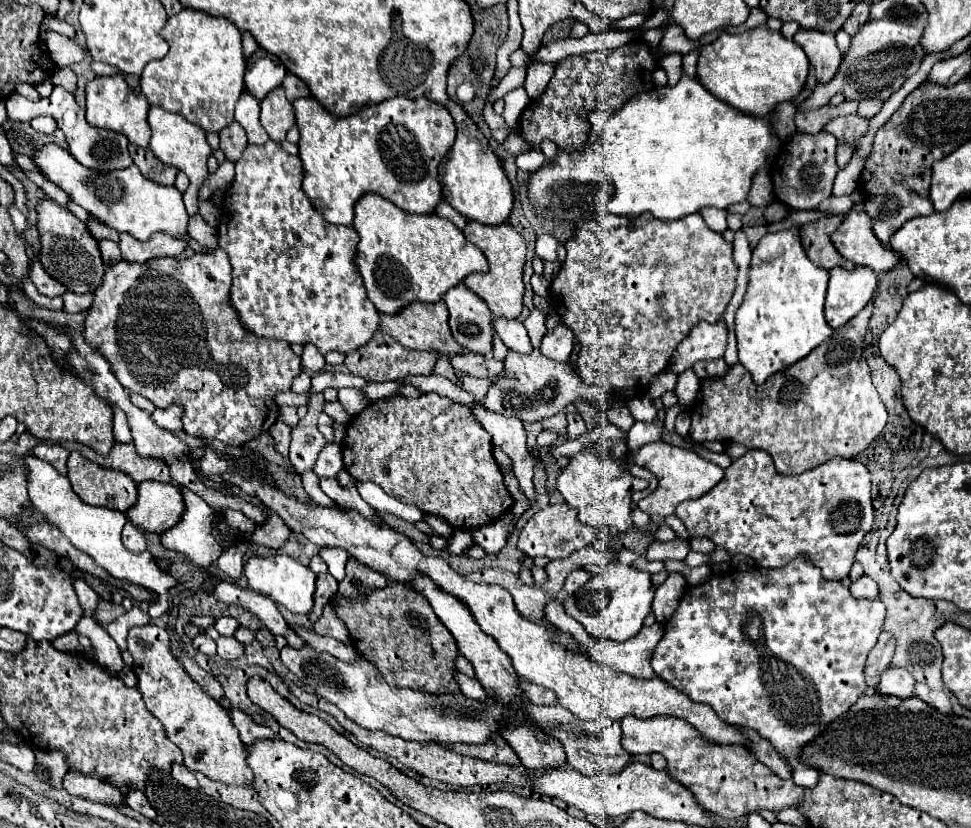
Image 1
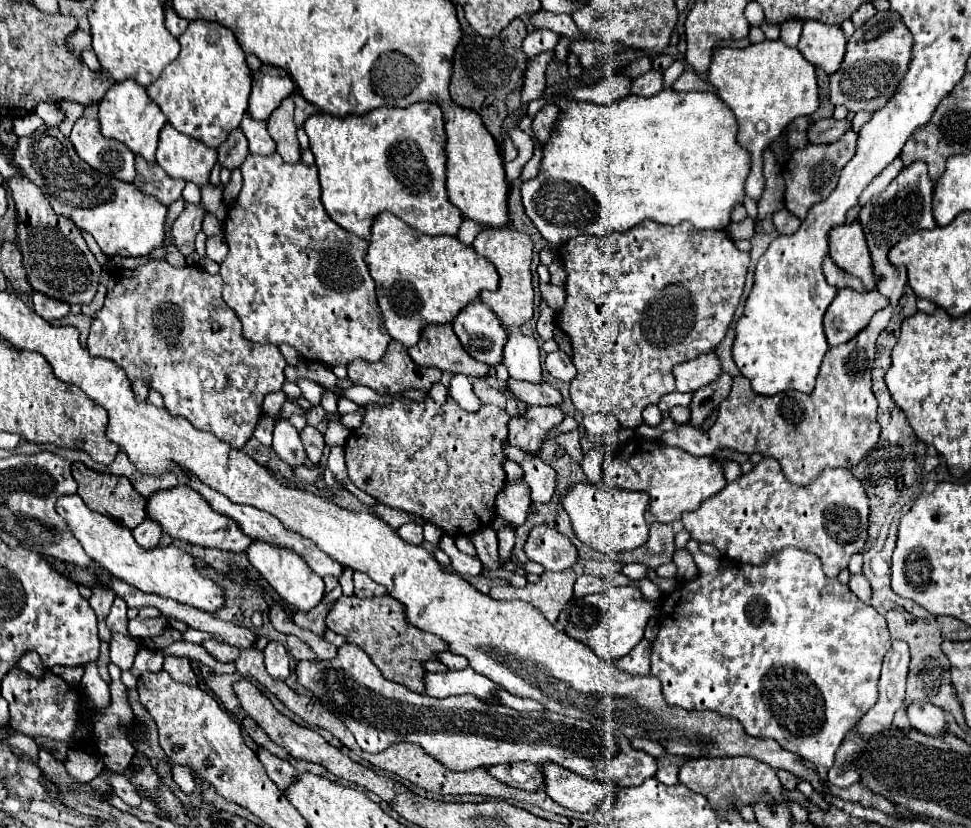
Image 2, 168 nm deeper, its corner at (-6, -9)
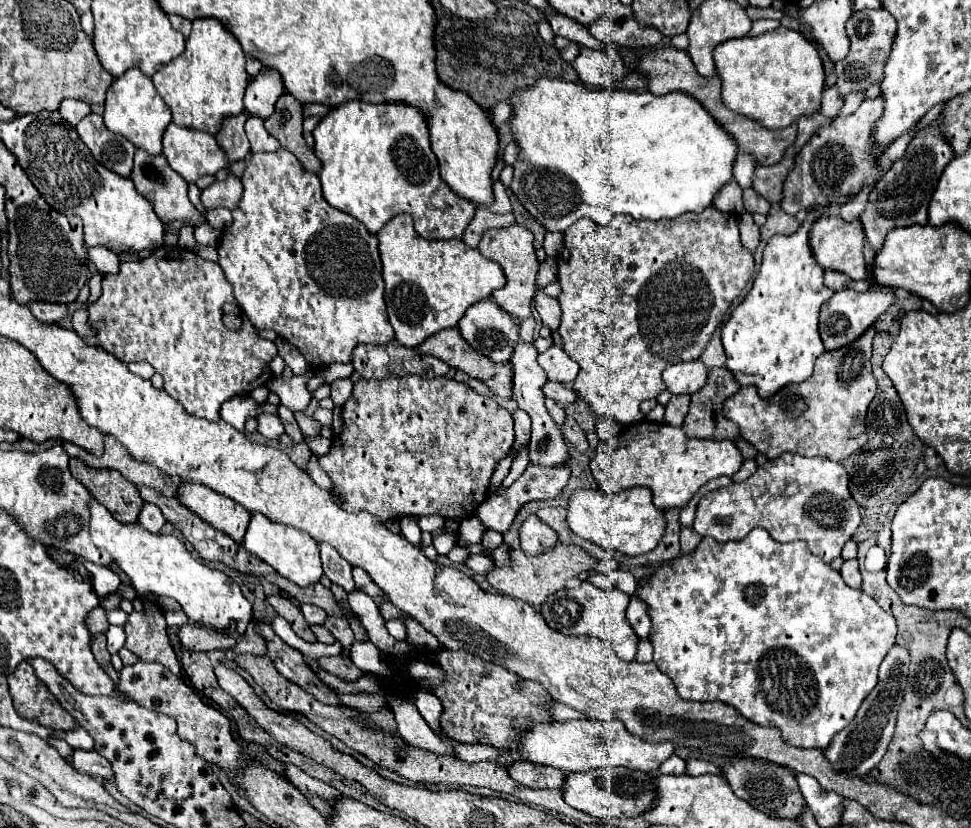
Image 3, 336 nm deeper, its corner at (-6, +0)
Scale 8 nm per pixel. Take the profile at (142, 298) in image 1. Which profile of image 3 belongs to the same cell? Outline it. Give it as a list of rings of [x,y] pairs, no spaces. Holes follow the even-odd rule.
[[[161,246],[145,260],[121,262],[119,274],[103,276],[103,294],[97,302],[89,304],[89,320],[99,332],[101,348],[121,362],[149,362],[161,374],[163,390],[179,400],[191,416],[219,420],[219,408],[225,400],[237,394],[249,394],[259,376],[261,384],[271,378],[269,362],[277,356],[275,344],[261,338],[249,320],[239,330],[229,330],[223,324],[223,304],[233,300],[231,284],[225,280],[217,262],[203,260],[195,252],[179,246]]]

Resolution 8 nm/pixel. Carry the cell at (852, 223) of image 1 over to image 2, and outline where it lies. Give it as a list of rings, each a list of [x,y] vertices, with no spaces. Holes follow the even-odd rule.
[[[859,221],[839,225],[829,233],[829,255],[843,271],[859,277],[865,289],[877,287],[877,275],[873,273],[871,253]]]

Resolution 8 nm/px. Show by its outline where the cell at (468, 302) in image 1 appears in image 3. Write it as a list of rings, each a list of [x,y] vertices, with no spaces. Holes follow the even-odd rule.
[[[491,298],[473,304],[459,322],[461,336],[469,346],[493,362],[509,362],[513,344],[519,342],[517,322]]]

